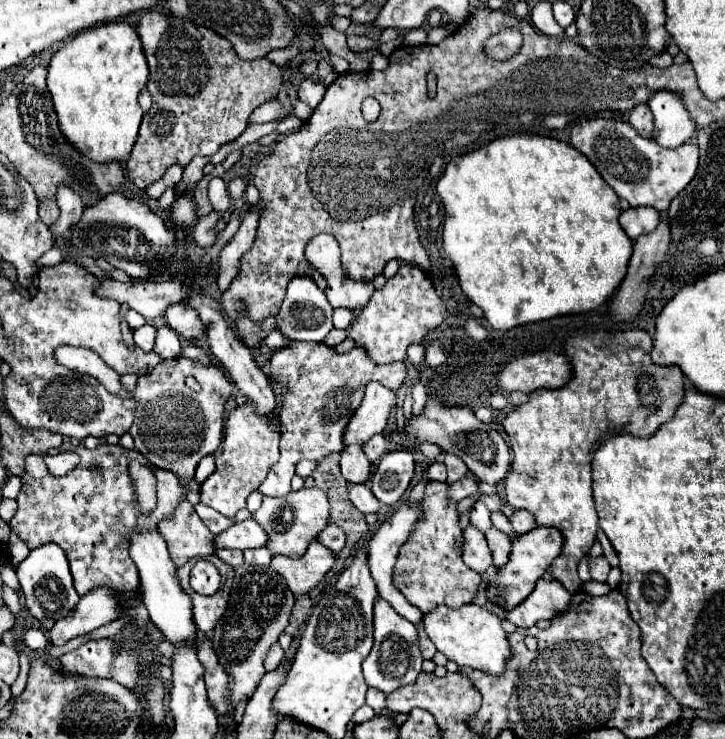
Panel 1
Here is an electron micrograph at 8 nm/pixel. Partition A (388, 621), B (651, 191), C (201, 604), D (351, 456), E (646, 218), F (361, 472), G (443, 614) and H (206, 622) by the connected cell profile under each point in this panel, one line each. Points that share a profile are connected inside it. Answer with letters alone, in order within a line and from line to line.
A
B
C H
D F
E
G

